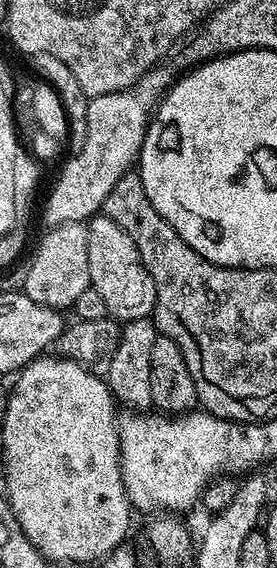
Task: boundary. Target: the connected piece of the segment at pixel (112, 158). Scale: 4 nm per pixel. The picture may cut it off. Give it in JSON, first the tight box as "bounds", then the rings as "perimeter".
{"bounds":[44,67,174,227],"perimeter":[[[165,67],[151,70],[147,76],[136,82],[131,89],[122,93],[111,93],[101,97],[93,97],[87,102],[88,110],[84,113],[84,146],[80,153],[76,153],[60,169],[48,198],[44,201],[45,226],[55,227],[64,225],[68,221],[83,221],[97,216],[104,208],[104,201],[114,191],[114,183],[122,179],[137,164],[140,156],[140,148],[144,146],[144,137],[148,134],[148,123],[152,119],[153,112],[160,103],[161,97],[168,92],[174,74]]]}

